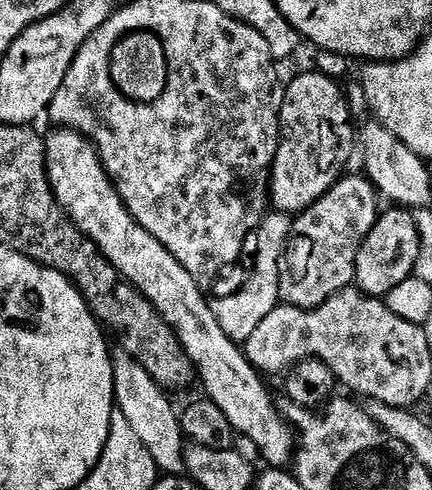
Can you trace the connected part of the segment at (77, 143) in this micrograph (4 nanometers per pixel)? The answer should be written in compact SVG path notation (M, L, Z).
M57 127L54 128L53 132L51 132L49 135L46 134L44 140L45 165L49 183L52 186L53 195L55 196L57 203L60 205L61 210L64 211L66 218L70 219L72 223L76 225L76 227L79 228L80 231L84 233L84 235L87 236L87 238L96 245L96 247L100 250L101 255L104 256L106 260L108 260L108 262L112 265L113 268L116 269L119 274L121 274L122 279L132 284L132 286L136 288L136 290L140 292L141 295L147 297L147 299L151 301L154 309L156 309L156 311L159 313L164 323L167 324L174 333L176 333L176 337L180 341L181 348L184 349L184 353L188 359L192 361L198 380L200 381L201 379L202 383L204 384L203 387L205 389L204 394L206 395L206 398L212 400L212 402L222 410L223 415L228 418L229 422L231 422L234 432L253 441L257 447L260 458L262 460L265 459L268 462L266 464L270 468L281 469L285 466L288 466L295 451L294 432L292 431L292 428L286 421L285 417L280 413L280 410L278 409L277 411L264 383L261 381L262 376L260 375L260 372L256 367L250 365L248 359L245 356L244 350L238 344L236 344L232 338L230 338L222 324L217 319L216 310L212 307L212 304L208 303L208 301L203 298L203 295L201 293L202 288L200 287L200 284L197 284L197 282L194 281L191 275L187 273L185 269L183 269L179 261L176 261L175 257L172 257L171 253L167 252L166 247L157 238L152 237L152 235L147 233L147 231L143 229L143 227L139 225L138 222L134 221L134 218L131 217L129 211L126 209L125 204L122 202L116 189L114 189L114 185L110 181L109 175L106 174L105 168L102 166L101 161L97 155L96 147L94 147L93 144L85 136L78 134L77 131L71 131L65 128Z

